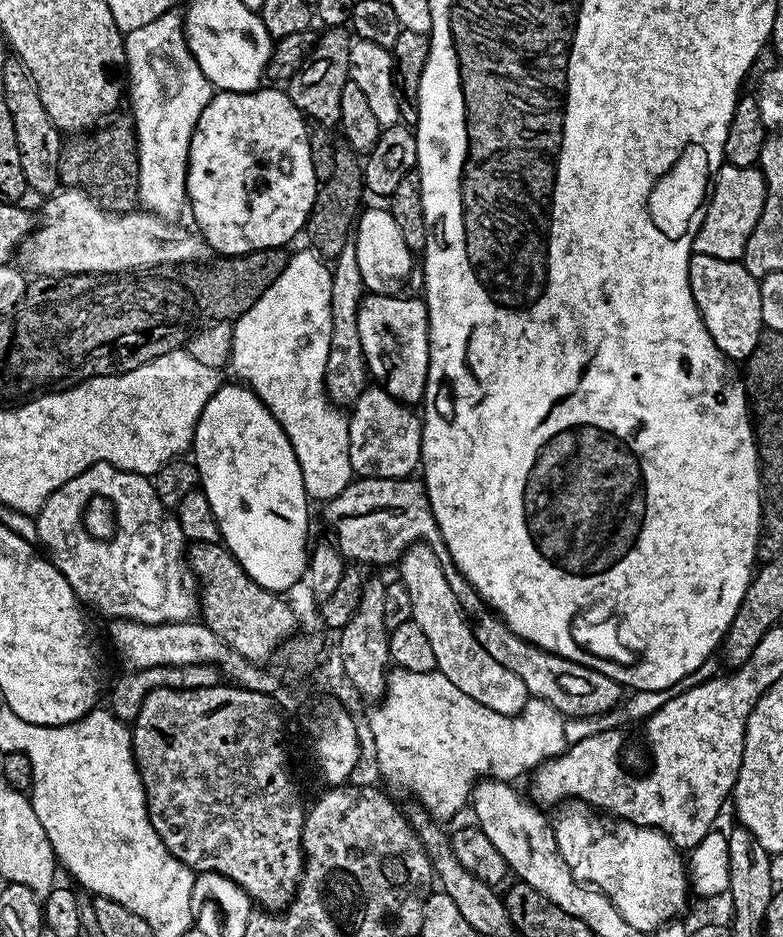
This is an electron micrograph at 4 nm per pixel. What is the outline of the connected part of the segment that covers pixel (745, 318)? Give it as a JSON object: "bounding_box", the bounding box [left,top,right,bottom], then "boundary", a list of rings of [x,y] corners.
{"bounding_box":[688,252,765,361],"boundary":[[[693,252],[692,257],[688,260],[688,281],[702,322],[706,326],[706,330],[710,330],[710,338],[714,338],[718,350],[729,361],[747,361],[749,354],[760,345],[760,334],[765,331],[762,322],[762,294],[759,279],[752,276],[750,270],[746,270],[746,266],[740,260],[710,258],[710,254]]]}

